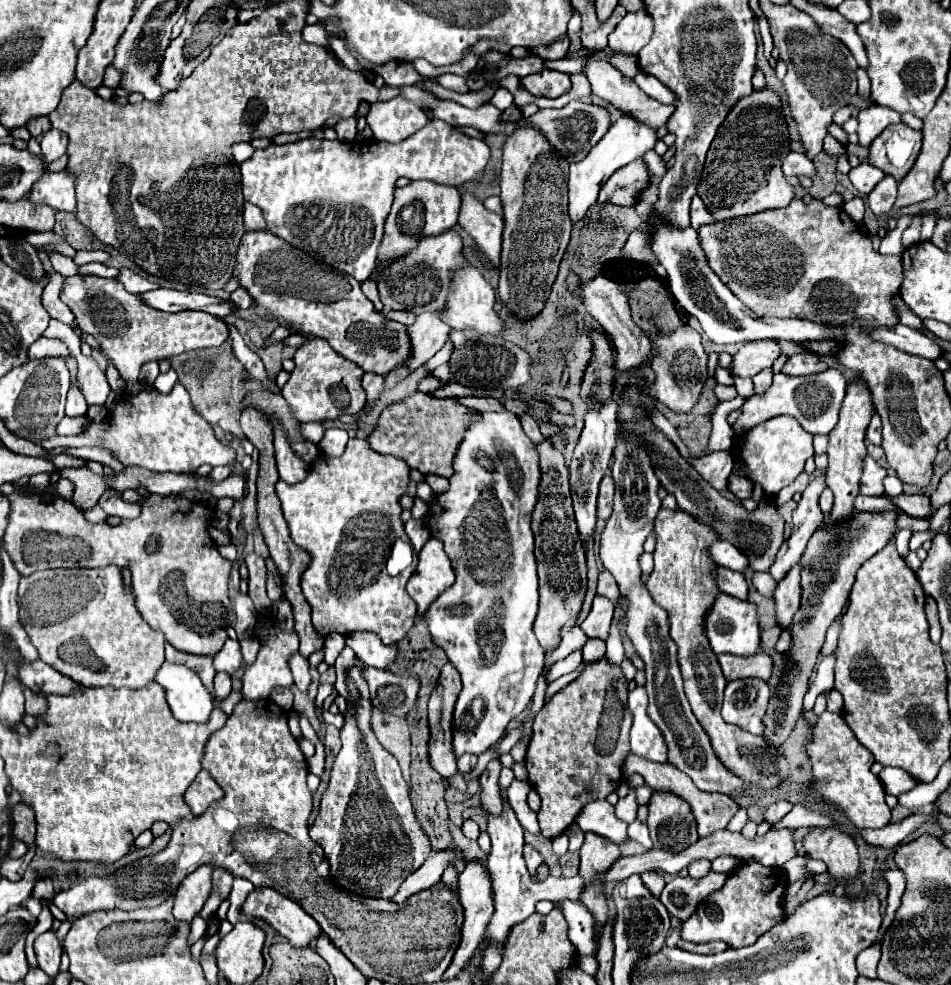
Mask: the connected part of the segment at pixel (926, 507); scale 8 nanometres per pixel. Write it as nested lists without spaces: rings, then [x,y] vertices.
[[[885,495],[895,507],[899,507],[901,511],[905,511],[911,517],[929,517],[931,515],[931,505],[929,505],[929,497],[927,495],[901,495],[901,497],[889,497]]]

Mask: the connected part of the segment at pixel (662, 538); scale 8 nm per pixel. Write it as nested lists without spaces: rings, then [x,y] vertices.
[[[661,509],[655,521],[655,535],[657,535],[657,547],[655,547],[655,569],[647,579],[647,589],[655,603],[667,609],[669,623],[671,623],[671,637],[679,647],[679,665],[685,681],[685,693],[693,707],[693,713],[697,721],[703,725],[707,735],[711,737],[711,745],[717,753],[717,757],[723,761],[725,767],[729,767],[733,773],[737,773],[745,783],[759,781],[763,789],[771,789],[781,781],[781,769],[779,765],[787,765],[779,753],[779,749],[773,749],[765,743],[763,737],[753,737],[751,733],[739,729],[737,725],[729,725],[721,717],[721,703],[723,703],[723,689],[727,685],[723,671],[717,663],[717,655],[711,651],[709,641],[705,637],[703,621],[707,611],[711,609],[715,597],[719,595],[717,583],[713,581],[713,569],[717,567],[709,555],[707,547],[717,541],[719,537],[705,525],[697,523],[691,515],[685,511],[671,511]]]

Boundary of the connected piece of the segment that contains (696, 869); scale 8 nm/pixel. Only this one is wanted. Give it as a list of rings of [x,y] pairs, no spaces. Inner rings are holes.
[[[697,859],[697,861],[693,861],[687,869],[689,869],[689,877],[701,879],[701,877],[705,877],[705,875],[711,871],[711,861],[707,861],[707,859]]]

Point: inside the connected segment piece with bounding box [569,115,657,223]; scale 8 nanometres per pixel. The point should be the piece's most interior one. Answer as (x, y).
(627, 140)

